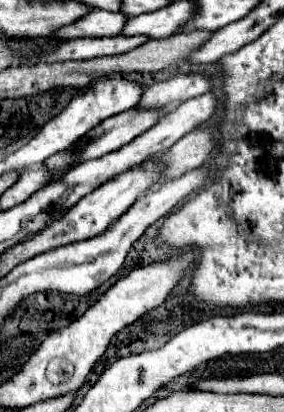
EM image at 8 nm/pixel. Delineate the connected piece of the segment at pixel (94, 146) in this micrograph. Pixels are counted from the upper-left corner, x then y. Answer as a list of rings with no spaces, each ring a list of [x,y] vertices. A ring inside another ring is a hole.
[[[129,109],[117,117],[109,117],[109,121],[97,125],[93,133],[81,137],[77,143],[77,161],[83,163],[117,151],[121,145],[133,141],[137,135],[153,127],[163,115],[165,113],[133,113],[133,109]]]

